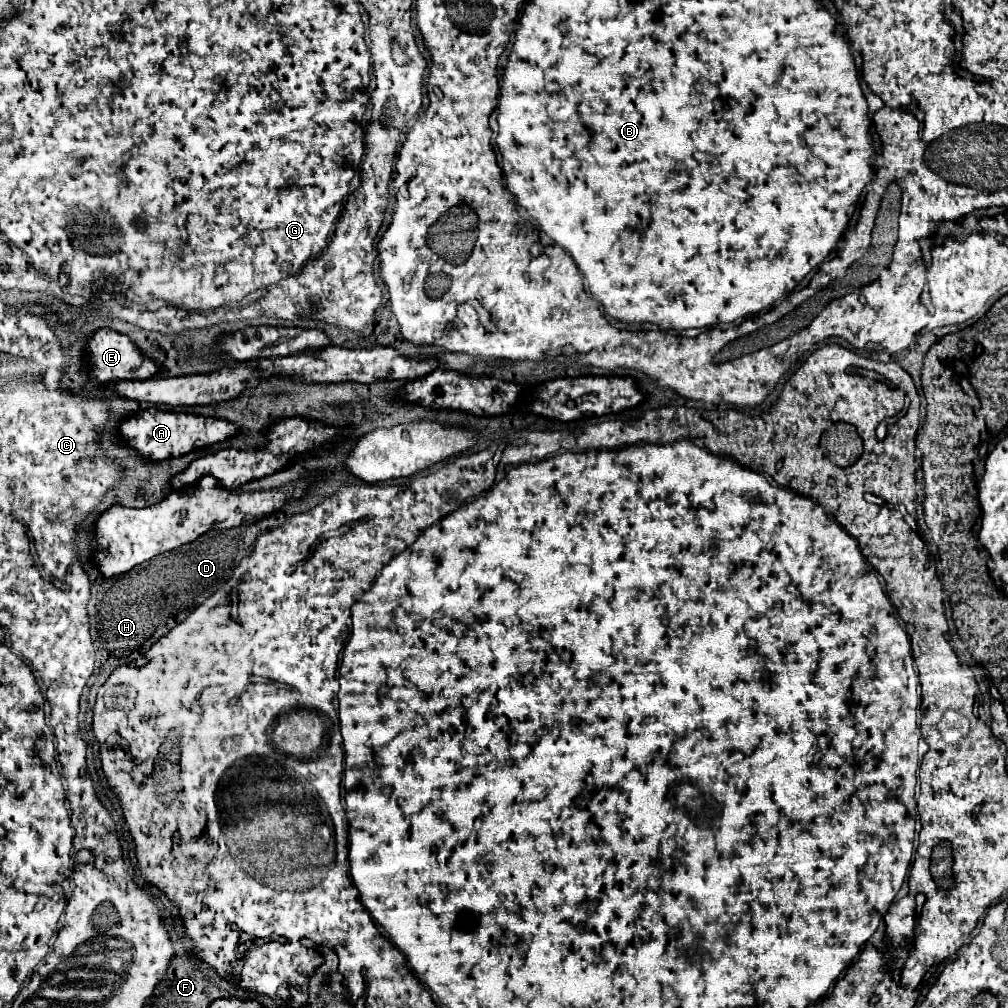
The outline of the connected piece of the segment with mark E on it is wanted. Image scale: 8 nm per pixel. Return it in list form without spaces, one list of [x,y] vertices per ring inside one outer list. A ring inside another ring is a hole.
[[[101,328],[89,340],[89,354],[91,354],[91,376],[99,382],[121,382],[121,380],[147,380],[159,372],[159,366],[145,356],[137,344],[119,332]]]

